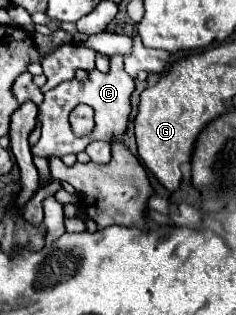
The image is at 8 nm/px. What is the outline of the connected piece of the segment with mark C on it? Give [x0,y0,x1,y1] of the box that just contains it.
[31,55,135,157]

